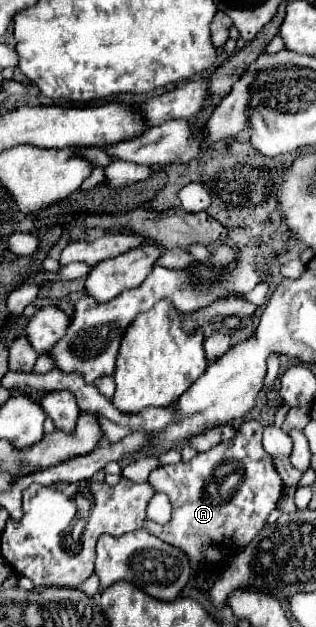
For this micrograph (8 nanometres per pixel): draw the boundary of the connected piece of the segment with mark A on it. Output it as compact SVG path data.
M243 422L233 442L223 442L207 452L199 452L189 462L159 466L149 474L149 484L157 492L169 496L173 518L169 524L147 520L145 528L157 538L187 550L193 570L205 568L203 550L211 544L223 544L225 552L229 552L229 548L239 548L251 542L265 526L271 510L275 510L277 500L283 494L283 484L271 456L261 446L261 436L261 422Z

